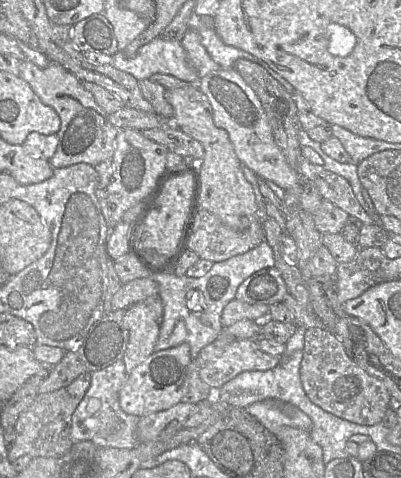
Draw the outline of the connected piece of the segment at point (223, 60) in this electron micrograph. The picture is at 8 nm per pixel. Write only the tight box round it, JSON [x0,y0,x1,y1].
[197,19,294,95]

